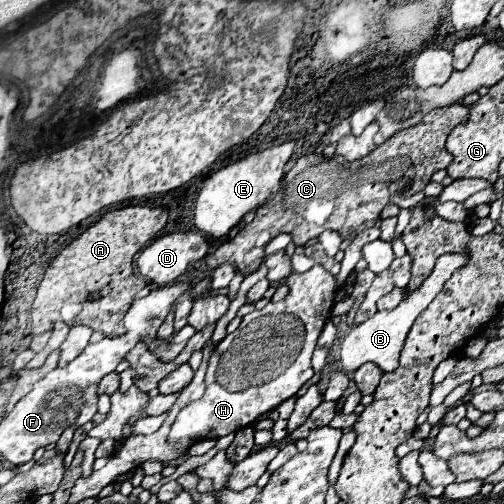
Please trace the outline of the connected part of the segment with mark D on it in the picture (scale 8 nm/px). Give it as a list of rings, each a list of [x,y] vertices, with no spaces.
[[[172,232],[152,240],[150,246],[144,248],[142,254],[138,256],[136,266],[144,278],[152,280],[158,286],[168,286],[176,282],[192,262],[202,260],[206,254],[208,254],[208,242],[200,232]]]

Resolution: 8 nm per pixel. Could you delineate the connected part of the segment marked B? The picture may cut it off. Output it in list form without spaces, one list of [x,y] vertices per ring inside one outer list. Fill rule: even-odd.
[[[444,254],[436,260],[436,266],[432,270],[432,274],[422,282],[422,286],[418,290],[414,290],[408,298],[404,298],[394,310],[386,310],[386,312],[376,312],[374,318],[362,322],[360,326],[354,326],[342,346],[340,346],[340,358],[338,358],[338,368],[346,374],[356,372],[362,364],[366,362],[374,362],[382,372],[392,372],[398,368],[398,358],[400,358],[400,350],[404,346],[404,340],[416,320],[416,316],[428,308],[428,304],[436,298],[436,294],[442,290],[444,282],[452,276],[454,270],[458,270],[460,266],[466,264],[466,254]]]

